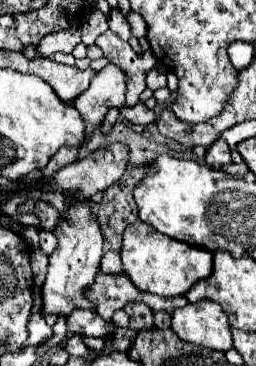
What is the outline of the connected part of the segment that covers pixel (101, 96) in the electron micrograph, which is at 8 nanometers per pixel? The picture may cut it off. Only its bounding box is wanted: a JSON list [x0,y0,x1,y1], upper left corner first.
[74,63,126,139]

